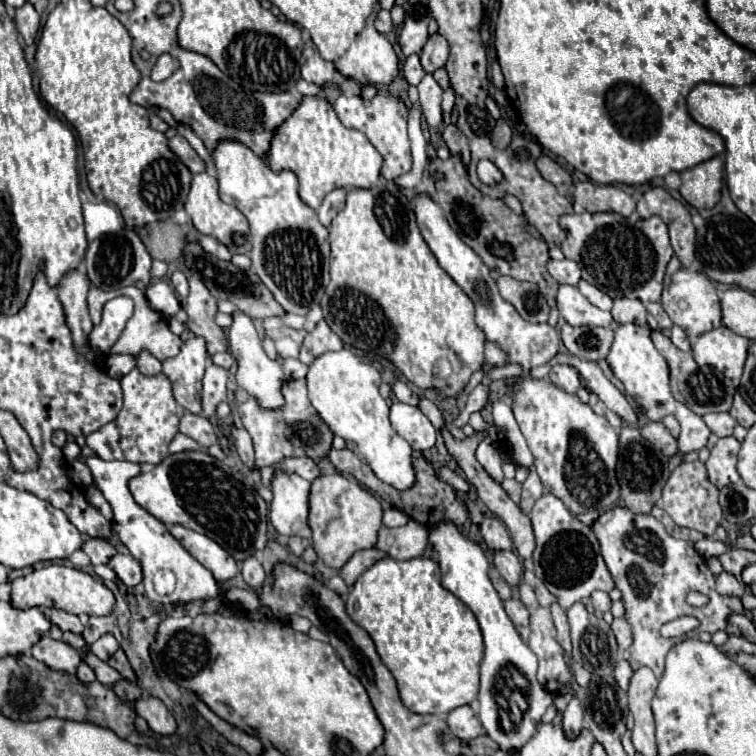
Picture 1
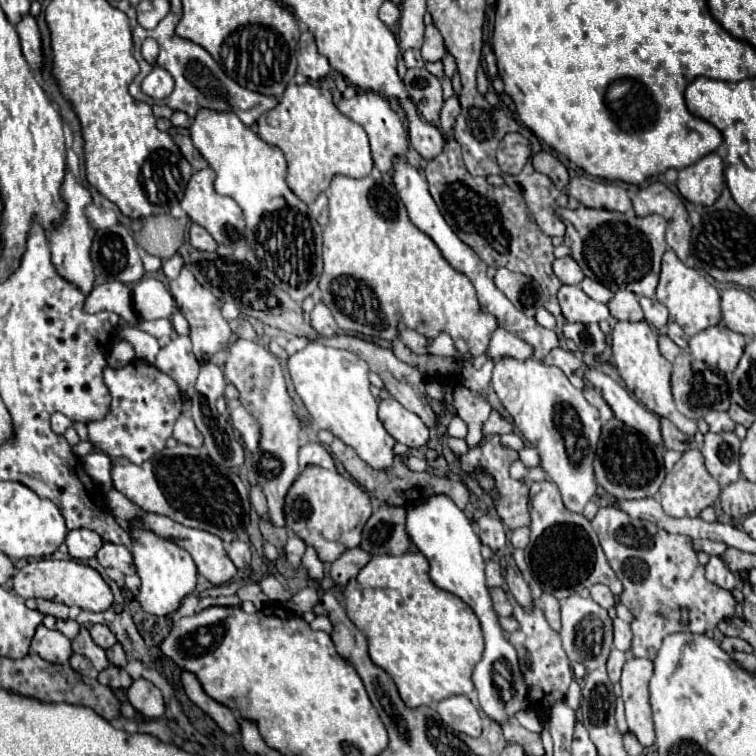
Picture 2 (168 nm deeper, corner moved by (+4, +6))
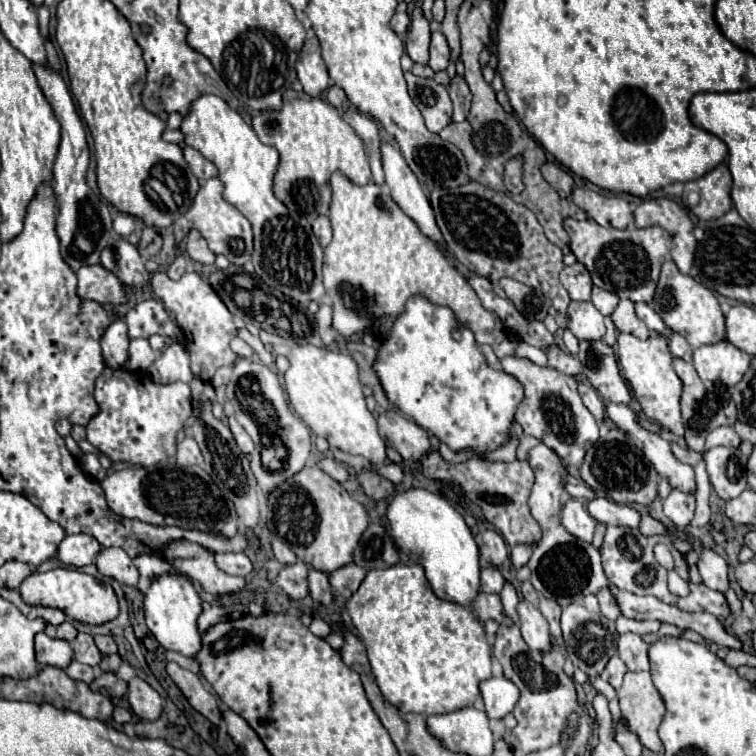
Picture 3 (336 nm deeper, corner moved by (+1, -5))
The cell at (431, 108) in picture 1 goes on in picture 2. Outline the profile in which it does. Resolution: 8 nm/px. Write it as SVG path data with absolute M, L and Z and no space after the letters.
M409 68L403 82L405 82L407 94L415 102L421 116L427 122L435 124L439 120L439 112L443 108L443 90L441 90L439 78L433 76L431 72L427 72L425 68L421 68L421 70Z

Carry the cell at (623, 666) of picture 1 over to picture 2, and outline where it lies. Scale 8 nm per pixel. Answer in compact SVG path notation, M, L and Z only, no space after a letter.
M611 650L609 654L609 660L607 660L607 674L611 678L611 682L619 682L619 676L621 676L621 668L627 660L627 654L621 652L621 650Z

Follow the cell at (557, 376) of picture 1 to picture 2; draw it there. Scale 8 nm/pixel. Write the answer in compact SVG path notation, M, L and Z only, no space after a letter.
M555 348L553 352L549 352L549 354L543 358L543 362L549 364L549 366L561 368L567 376L571 376L573 372L577 372L577 370L583 366L583 362L581 362L571 350L563 350L563 348Z

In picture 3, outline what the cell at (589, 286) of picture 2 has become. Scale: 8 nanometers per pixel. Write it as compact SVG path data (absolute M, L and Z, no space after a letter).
M594 287L592 289L592 299L594 307L602 313L602 315L612 315L612 311L616 309L618 305L618 295L612 295L610 291L604 291L600 287Z

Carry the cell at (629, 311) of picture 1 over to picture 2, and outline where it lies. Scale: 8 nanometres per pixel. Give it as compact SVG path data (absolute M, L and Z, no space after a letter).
M619 290L613 300L607 304L609 312L617 320L629 320L629 322L639 322L643 320L643 310L639 306L639 300L633 292L629 290Z

